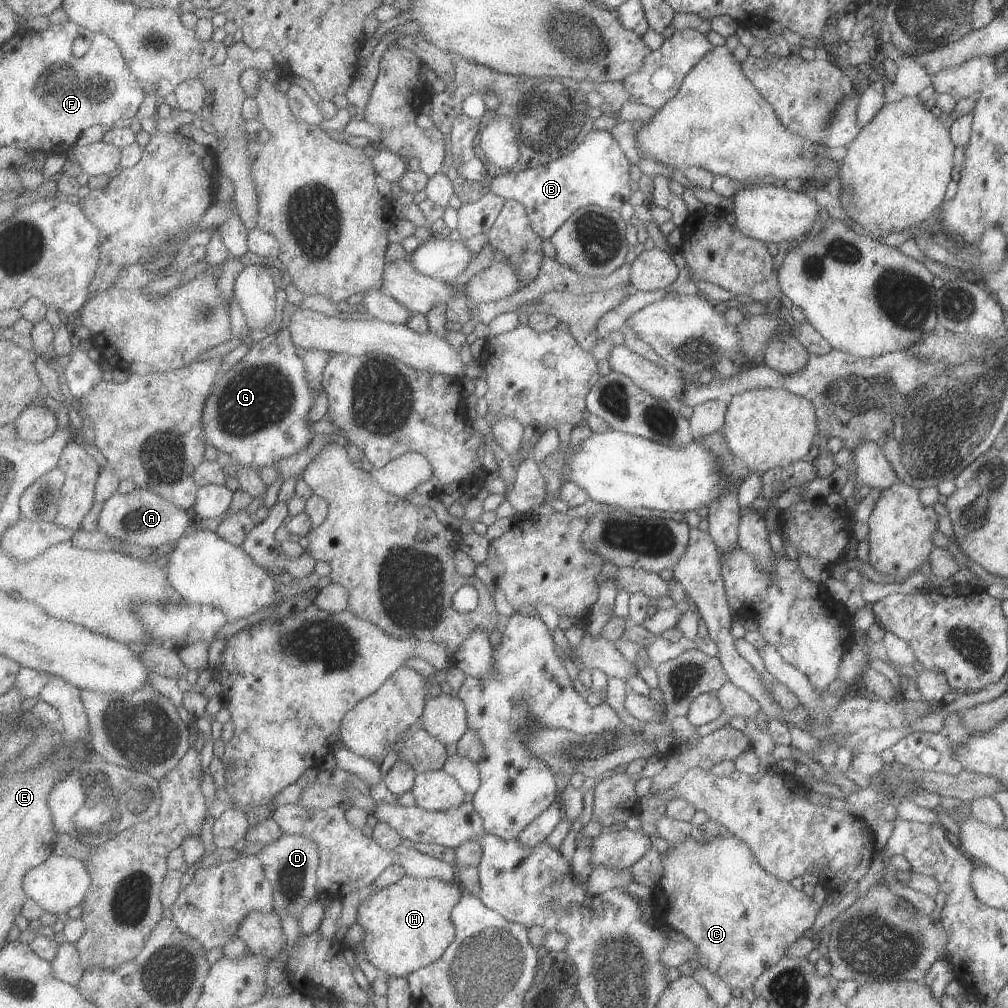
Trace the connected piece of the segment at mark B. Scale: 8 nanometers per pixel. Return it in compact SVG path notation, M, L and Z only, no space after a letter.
M591 128L588 132L588 135L585 136L582 143L578 144L578 148L576 148L575 152L572 152L569 156L560 158L559 160L553 161L552 163L534 168L529 169L526 171L522 171L520 173L510 173L506 174L506 176L500 176L500 178L496 178L494 180L494 184L492 184L491 191L495 193L497 196L504 198L506 201L510 202L512 199L514 201L519 201L526 206L530 221L533 223L534 230L537 231L537 234L540 234L544 239L551 239L558 233L558 230L562 229L562 226L566 225L566 222L570 221L570 218L573 217L575 213L582 207L586 207L589 205L595 205L601 207L602 209L609 209L610 211L618 211L620 212L621 207L624 204L628 203L628 198L630 198L630 172L629 168L631 163L628 162L628 158L624 156L624 152L620 150L620 146L616 144L616 140L610 136L611 132L606 132L606 130L600 129L596 130Z

